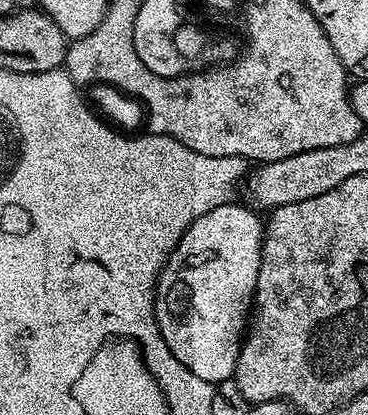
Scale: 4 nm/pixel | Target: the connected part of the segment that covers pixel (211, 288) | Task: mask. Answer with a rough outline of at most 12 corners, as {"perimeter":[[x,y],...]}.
{"perimeter":[[228,202],[155,284],[161,338],[208,386],[235,375],[264,221]]}

